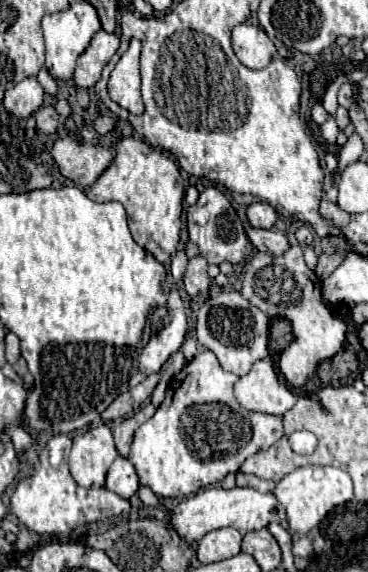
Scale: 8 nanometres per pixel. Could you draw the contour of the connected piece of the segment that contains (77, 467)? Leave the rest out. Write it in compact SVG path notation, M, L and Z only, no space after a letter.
M101 424L73 438L69 470L79 486L101 488L105 484L105 474L115 458L117 450L113 444L111 430Z

